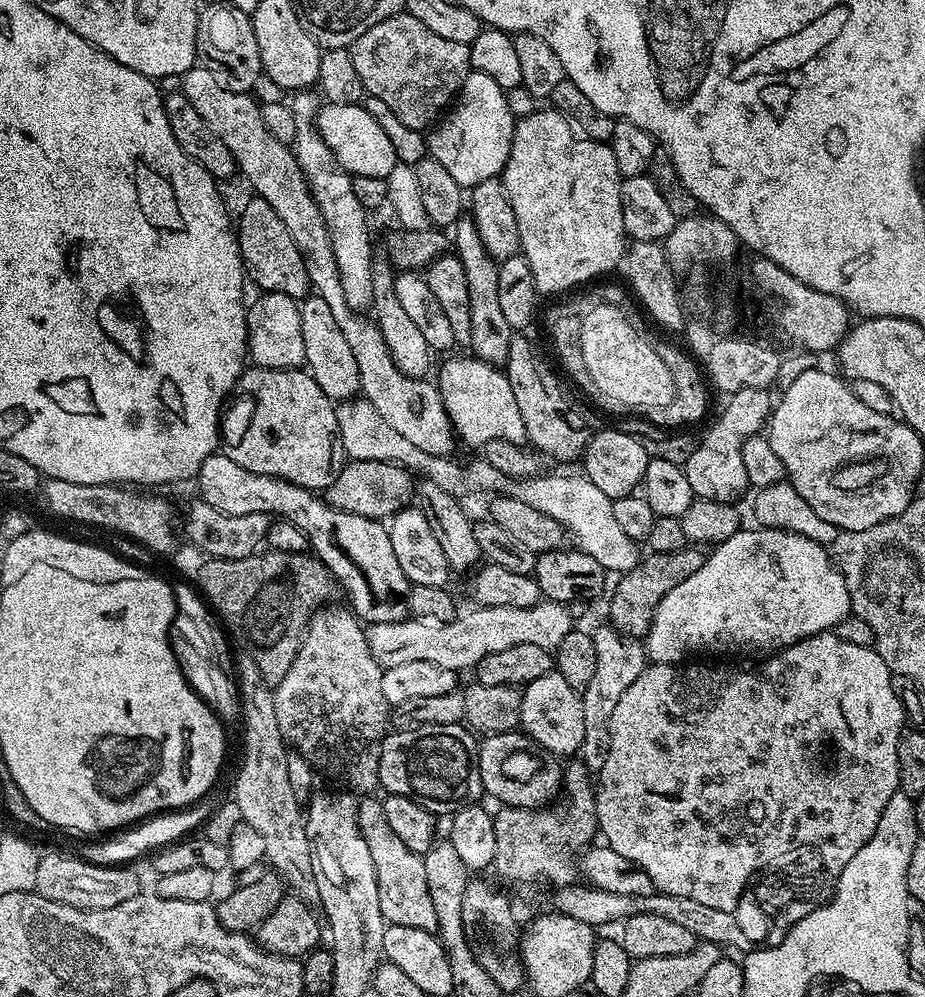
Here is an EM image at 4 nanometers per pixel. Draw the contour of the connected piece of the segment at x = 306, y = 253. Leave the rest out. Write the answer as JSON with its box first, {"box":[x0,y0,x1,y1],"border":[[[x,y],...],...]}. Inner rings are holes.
{"box":[182,66,458,456],"border":[[[193,66],[188,72],[185,72],[182,77],[182,91],[186,98],[190,98],[190,102],[194,105],[194,110],[198,110],[202,122],[206,122],[206,126],[210,126],[210,130],[214,135],[223,142],[226,150],[230,150],[230,154],[236,159],[236,167],[239,175],[245,176],[248,179],[248,184],[253,188],[255,195],[261,200],[270,202],[270,206],[274,206],[274,214],[278,214],[278,218],[282,218],[282,223],[286,225],[286,230],[290,230],[290,238],[294,238],[294,246],[298,246],[298,250],[302,254],[302,262],[306,262],[306,274],[308,275],[308,283],[314,289],[315,295],[322,298],[322,302],[326,302],[326,306],[330,306],[330,314],[334,314],[334,322],[338,322],[338,327],[342,329],[342,335],[346,338],[346,343],[350,345],[350,350],[354,350],[354,358],[358,361],[358,374],[360,375],[360,392],[363,399],[370,402],[370,406],[374,406],[374,410],[378,410],[378,414],[382,414],[382,418],[386,418],[386,422],[390,422],[390,426],[394,426],[394,430],[398,430],[398,434],[403,434],[409,442],[414,442],[414,446],[418,446],[418,450],[426,450],[426,454],[434,454],[435,456],[452,456],[455,453],[455,448],[458,448],[458,437],[452,430],[452,423],[446,414],[446,406],[442,402],[442,394],[439,387],[435,383],[432,384],[428,378],[407,376],[396,364],[394,358],[391,356],[390,350],[387,348],[386,340],[383,337],[377,321],[371,315],[365,314],[360,310],[353,310],[348,307],[346,302],[346,294],[342,294],[342,278],[338,278],[338,262],[334,262],[334,246],[330,242],[330,234],[326,222],[322,218],[322,210],[318,206],[318,202],[312,197],[312,192],[308,188],[308,179],[304,176],[304,171],[300,168],[300,163],[297,162],[296,156],[289,145],[278,142],[278,138],[274,138],[274,134],[270,134],[270,130],[266,130],[266,122],[262,120],[257,101],[253,99],[247,92],[235,92],[227,87],[223,79],[216,72],[205,66]]]}

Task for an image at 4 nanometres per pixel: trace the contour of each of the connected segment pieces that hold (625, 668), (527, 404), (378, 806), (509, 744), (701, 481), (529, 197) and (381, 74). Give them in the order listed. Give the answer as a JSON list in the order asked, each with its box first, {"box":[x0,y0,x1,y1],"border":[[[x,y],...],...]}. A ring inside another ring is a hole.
[{"box":[578,626,646,774],"border":[[[611,626],[595,629],[592,632],[592,641],[594,650],[598,650],[598,663],[594,669],[594,679],[582,694],[582,715],[586,731],[578,756],[589,773],[598,774],[602,766],[606,766],[606,754],[610,754],[610,714],[614,714],[614,706],[618,706],[622,694],[626,694],[634,678],[638,678],[638,674],[642,674],[646,667],[646,648],[637,637],[626,636]]]},{"box":[506,334,594,461],"border":[[[516,334],[512,337],[506,375],[510,390],[514,390],[514,399],[518,401],[518,414],[522,414],[522,422],[526,426],[527,443],[539,453],[546,452],[556,460],[579,461],[584,455],[584,447],[590,442],[594,425],[564,389],[565,381],[558,375],[557,369],[552,369],[547,358],[536,349],[535,342],[524,336],[527,335]]]},{"box":[357,794,437,931],"border":[[[368,794],[359,801],[357,806],[357,824],[362,838],[370,850],[374,872],[377,874],[379,908],[385,923],[413,926],[415,929],[435,931],[437,915],[431,901],[429,887],[426,886],[425,864],[423,857],[403,845],[402,838],[390,830],[390,822],[386,822],[383,803],[375,800],[375,795]]]},{"box":[476,731,564,808],"border":[[[523,731],[485,736],[476,749],[478,774],[485,793],[509,808],[542,808],[561,795],[564,786],[564,768],[561,761],[535,744]]]},{"box":[682,388,774,504],"border":[[[766,388],[758,390],[738,390],[727,397],[728,405],[720,412],[720,420],[712,424],[712,429],[703,437],[699,437],[694,454],[682,466],[686,479],[690,482],[690,490],[693,497],[710,502],[726,502],[727,504],[736,504],[739,496],[744,491],[749,491],[750,485],[746,478],[746,462],[742,462],[742,446],[746,438],[757,435],[765,427],[766,421],[771,417],[774,407],[773,393]]]},{"box":[502,110,626,293],"border":[[[538,110],[529,116],[521,116],[516,121],[514,138],[510,148],[510,158],[506,162],[502,173],[502,179],[506,186],[506,194],[514,206],[514,218],[518,218],[518,238],[520,239],[520,252],[530,262],[530,270],[534,270],[534,282],[537,293],[544,292],[568,292],[595,276],[604,276],[611,268],[619,269],[626,255],[626,237],[624,235],[624,223],[622,222],[622,198],[620,197],[620,181],[622,179],[618,170],[618,162],[614,162],[612,145],[608,142],[590,140],[583,134],[578,134],[577,129],[566,117],[555,110]]]},{"box":[350,10,472,130],"border":[[[406,10],[378,22],[378,26],[370,26],[352,43],[350,51],[365,93],[386,102],[404,125],[421,130],[455,101],[472,66],[467,44],[434,34],[430,26],[418,22]]]}]

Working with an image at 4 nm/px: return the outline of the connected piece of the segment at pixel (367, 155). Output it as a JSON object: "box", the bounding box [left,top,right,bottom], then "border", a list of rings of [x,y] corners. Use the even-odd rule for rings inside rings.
{"box":[316,103,398,180],"border":[[[325,103],[316,116],[316,129],[322,134],[322,142],[330,146],[337,164],[352,176],[387,180],[390,170],[394,170],[398,163],[394,146],[386,135],[386,130],[382,130],[382,126],[374,122],[374,118],[365,110],[363,103]]]}

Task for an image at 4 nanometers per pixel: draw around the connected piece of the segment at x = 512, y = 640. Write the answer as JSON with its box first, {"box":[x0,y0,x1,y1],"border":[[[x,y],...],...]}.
{"box":[367,599,574,673],"border":[[[541,599],[532,608],[522,606],[483,606],[473,607],[473,612],[457,615],[454,622],[431,624],[425,620],[409,618],[398,622],[378,622],[367,625],[370,654],[387,669],[399,666],[404,662],[434,662],[437,666],[449,668],[459,673],[462,668],[475,669],[486,654],[494,654],[497,650],[506,650],[510,646],[523,646],[530,642],[534,646],[542,646],[555,650],[574,630],[572,616],[567,607],[555,604],[552,600]]]}

